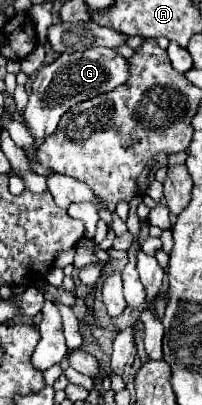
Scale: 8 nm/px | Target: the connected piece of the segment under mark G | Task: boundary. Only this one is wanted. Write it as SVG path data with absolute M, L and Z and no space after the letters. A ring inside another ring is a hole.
M90 49L88 53L62 53L54 63L42 67L32 79L32 95L28 107L24 109L24 121L28 123L28 131L34 139L44 139L58 127L60 117L74 105L96 97L100 93L110 93L114 87L124 85L130 79L130 63L114 49L102 49L96 53ZM60 95L60 97L52 97ZM82 95L82 97L78 97Z

